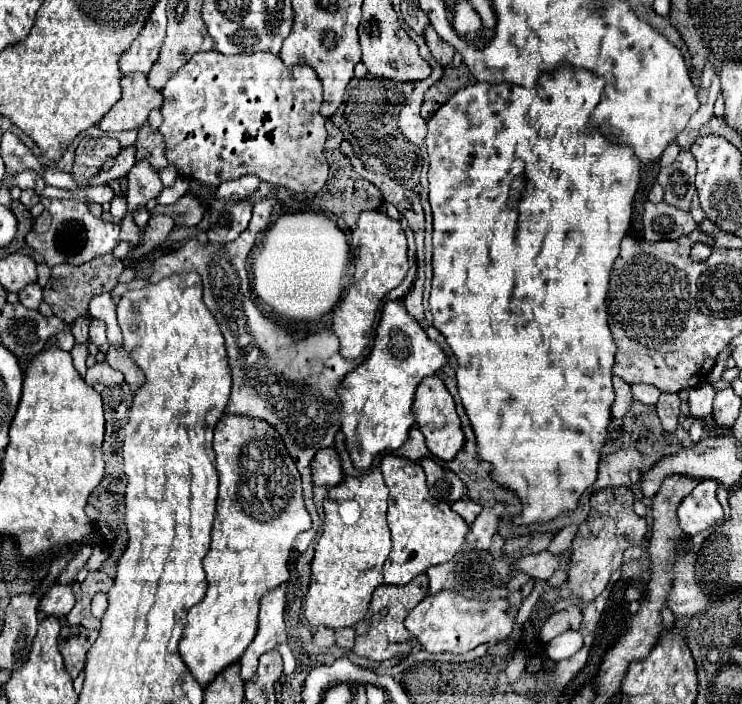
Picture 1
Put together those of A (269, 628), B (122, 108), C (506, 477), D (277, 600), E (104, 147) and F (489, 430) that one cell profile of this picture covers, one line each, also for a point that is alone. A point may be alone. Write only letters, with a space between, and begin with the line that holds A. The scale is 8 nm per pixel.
A D
B
C F
E

